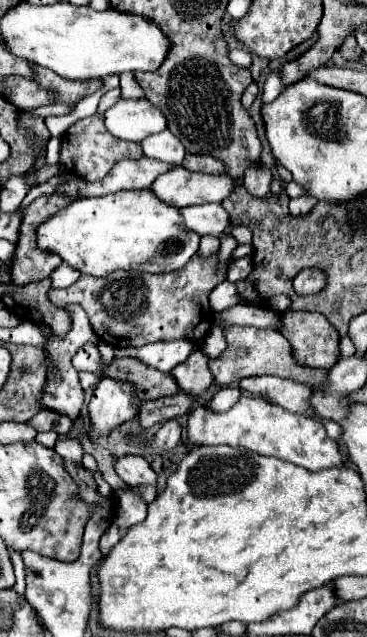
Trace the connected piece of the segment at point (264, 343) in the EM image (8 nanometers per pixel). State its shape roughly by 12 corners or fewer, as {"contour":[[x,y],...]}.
{"contour":[[227,327],[209,369],[219,385],[277,375],[323,389],[327,369],[303,367],[279,331]]}

